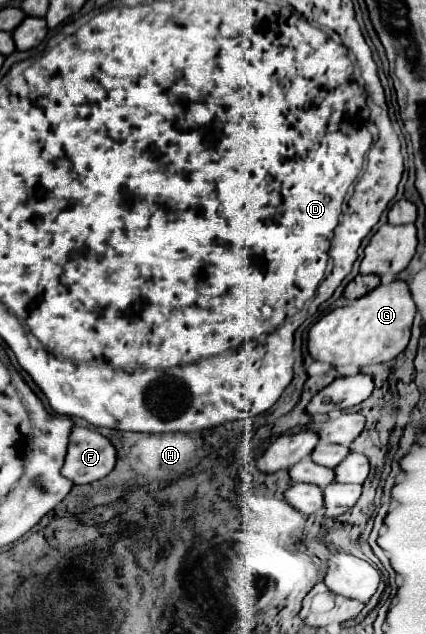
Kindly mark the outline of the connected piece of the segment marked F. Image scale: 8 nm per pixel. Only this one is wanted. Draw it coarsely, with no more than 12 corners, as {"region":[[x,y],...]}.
{"region":[[72,427],[62,475],[76,485],[116,463],[108,437]]}

